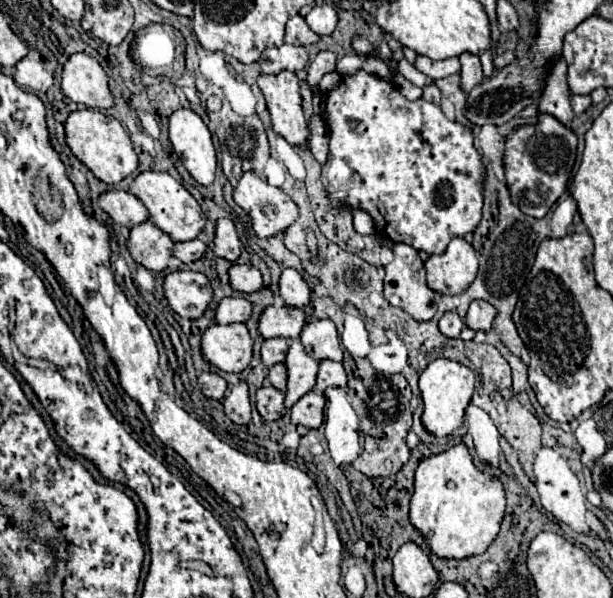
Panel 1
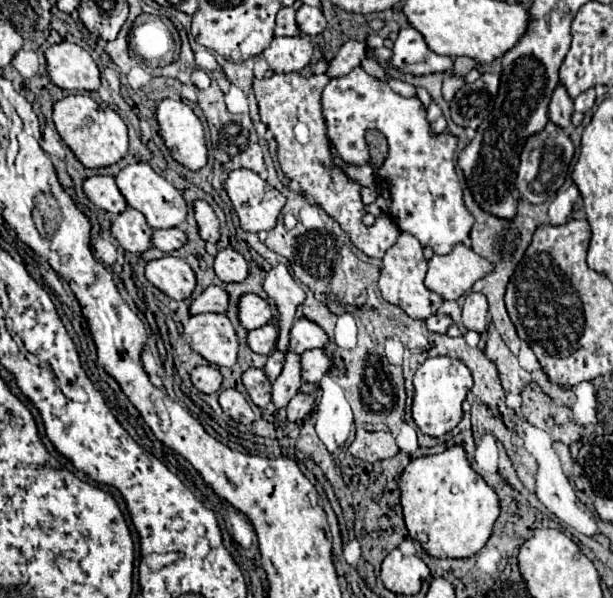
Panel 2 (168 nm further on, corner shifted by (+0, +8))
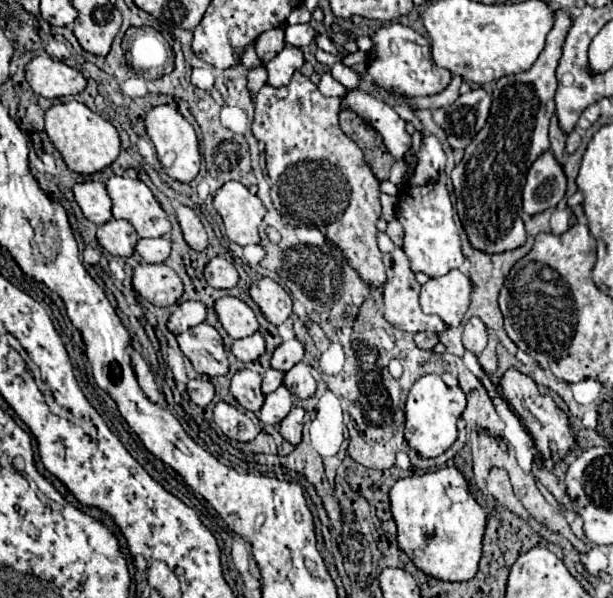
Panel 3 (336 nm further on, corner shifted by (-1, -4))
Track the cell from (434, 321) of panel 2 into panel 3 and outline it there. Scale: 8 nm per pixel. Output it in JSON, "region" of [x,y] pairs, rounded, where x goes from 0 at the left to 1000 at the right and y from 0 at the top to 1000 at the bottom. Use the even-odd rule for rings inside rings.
{"region":[[[684,555],[684,559],[677,559],[677,575],[684,582],[690,582],[690,585],[703,585],[713,572],[716,572],[716,565],[706,555]]]}

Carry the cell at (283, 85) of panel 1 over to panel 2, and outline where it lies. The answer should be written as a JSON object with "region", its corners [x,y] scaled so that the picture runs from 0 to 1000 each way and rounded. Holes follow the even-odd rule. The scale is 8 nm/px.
{"region":[[[486,120],[476,124],[447,124],[440,130],[414,134],[414,157],[424,177],[424,201],[447,224],[454,241],[450,264],[457,271],[460,291],[486,308],[486,318],[496,328],[509,328],[509,334],[529,348],[535,361],[542,361],[558,385],[571,395],[577,411],[604,431],[623,431],[626,421],[649,401],[653,383],[631,358],[613,365],[610,376],[600,380],[591,375],[597,358],[597,344],[587,331],[591,311],[571,301],[558,281],[545,278],[542,241],[532,221],[532,201],[522,181],[522,157],[535,140],[535,127],[506,127],[496,130]]]}

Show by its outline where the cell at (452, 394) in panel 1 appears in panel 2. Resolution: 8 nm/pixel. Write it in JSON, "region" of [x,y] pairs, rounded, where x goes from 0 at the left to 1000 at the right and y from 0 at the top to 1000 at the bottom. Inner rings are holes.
{"region":[[[731,595],[698,599],[675,625],[672,699],[679,712],[688,719],[688,726],[718,732],[721,726],[744,716],[754,699],[754,672],[767,649],[770,649],[770,625],[750,602]]]}

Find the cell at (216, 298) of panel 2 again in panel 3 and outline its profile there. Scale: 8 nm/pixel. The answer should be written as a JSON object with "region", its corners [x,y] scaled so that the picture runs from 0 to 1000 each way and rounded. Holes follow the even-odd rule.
{"region":[[[299,505],[279,525],[272,545],[282,559],[295,559],[312,545],[321,545],[338,535],[338,512],[331,505]]]}

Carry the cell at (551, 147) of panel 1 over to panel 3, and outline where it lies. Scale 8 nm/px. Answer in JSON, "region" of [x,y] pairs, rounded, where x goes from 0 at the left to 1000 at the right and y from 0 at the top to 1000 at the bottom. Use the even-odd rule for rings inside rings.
{"region":[[[889,251],[863,281],[853,314],[853,355],[879,358],[905,348],[922,328],[925,294],[899,251]]]}

